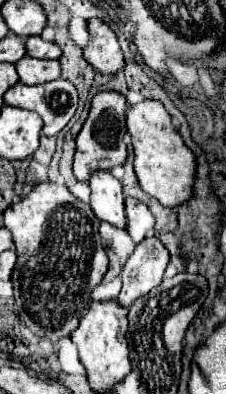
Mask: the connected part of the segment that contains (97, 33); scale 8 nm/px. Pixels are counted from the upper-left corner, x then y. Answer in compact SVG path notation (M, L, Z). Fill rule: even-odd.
M99 19L89 21L89 45L83 51L83 57L103 75L115 75L125 67L123 51L115 33Z

